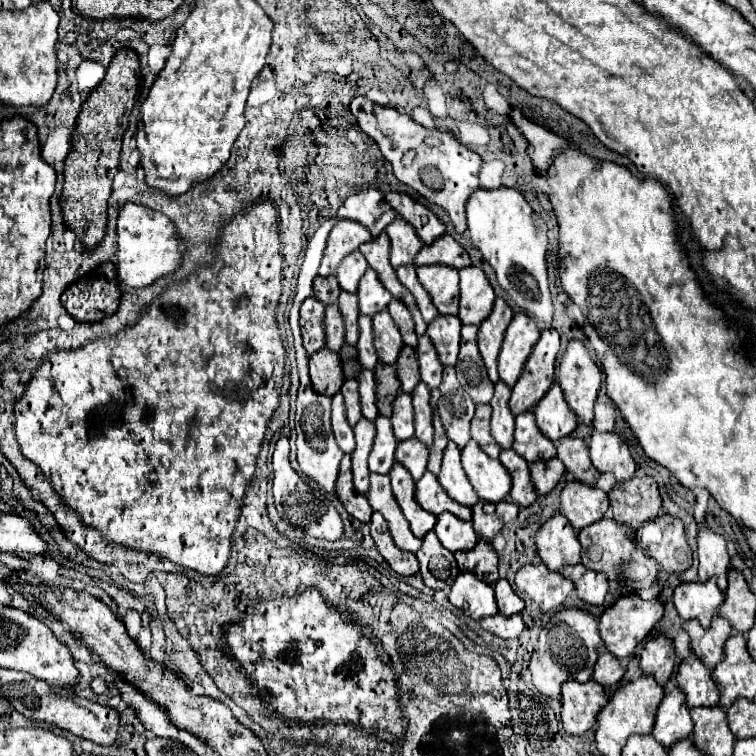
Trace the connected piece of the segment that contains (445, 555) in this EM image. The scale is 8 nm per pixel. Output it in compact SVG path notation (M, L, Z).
M428 532L424 536L424 544L416 552L416 558L420 562L420 572L422 572L424 584L432 590L448 588L460 572L456 566L454 554L440 544L440 540L434 532Z

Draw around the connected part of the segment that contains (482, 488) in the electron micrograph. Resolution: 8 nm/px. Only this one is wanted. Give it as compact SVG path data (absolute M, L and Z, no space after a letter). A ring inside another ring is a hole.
M470 440L462 450L462 468L480 500L496 504L510 494L508 470L500 464L500 460L492 460L486 452L482 452L474 440Z

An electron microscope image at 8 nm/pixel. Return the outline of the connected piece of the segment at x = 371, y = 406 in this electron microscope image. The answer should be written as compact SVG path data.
M362 370L358 376L360 382L360 404L362 404L362 416L368 420L376 420L378 416L378 408L376 408L376 382L374 382L374 374L372 370Z

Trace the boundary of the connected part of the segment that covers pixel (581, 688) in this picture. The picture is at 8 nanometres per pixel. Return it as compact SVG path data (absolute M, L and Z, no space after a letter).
M568 680L562 684L562 728L568 734L584 734L596 724L598 712L608 702L604 688L594 680L576 684Z

